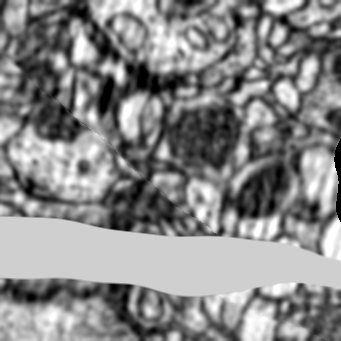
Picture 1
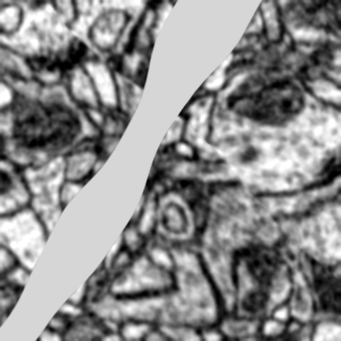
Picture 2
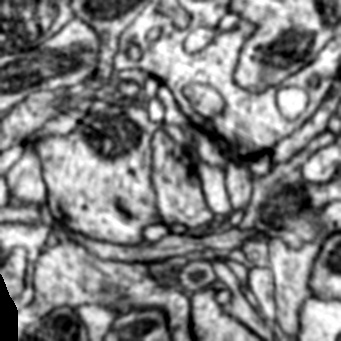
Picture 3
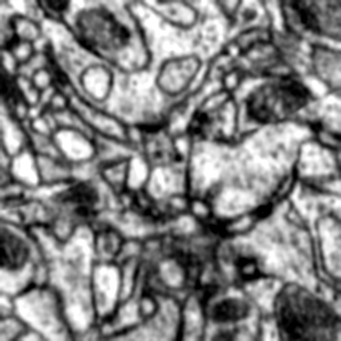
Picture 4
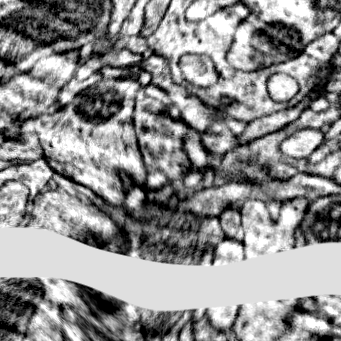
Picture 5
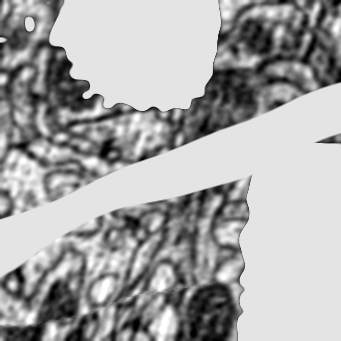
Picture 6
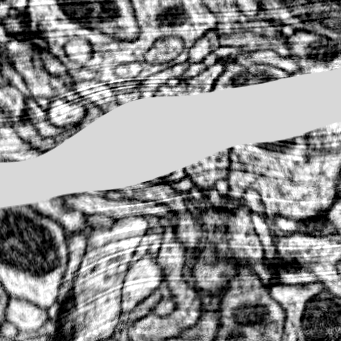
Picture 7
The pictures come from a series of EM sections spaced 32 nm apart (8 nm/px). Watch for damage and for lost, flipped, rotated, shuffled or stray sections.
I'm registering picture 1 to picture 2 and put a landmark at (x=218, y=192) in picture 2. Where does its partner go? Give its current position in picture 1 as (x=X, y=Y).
(x=94, y=293)

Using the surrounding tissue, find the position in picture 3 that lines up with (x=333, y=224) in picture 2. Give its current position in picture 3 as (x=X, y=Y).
(x=62, y=268)

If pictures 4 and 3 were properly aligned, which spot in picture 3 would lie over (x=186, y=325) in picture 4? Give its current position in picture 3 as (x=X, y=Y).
(x=189, y=319)

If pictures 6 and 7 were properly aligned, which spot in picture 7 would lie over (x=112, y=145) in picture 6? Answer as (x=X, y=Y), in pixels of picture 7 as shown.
(x=182, y=85)

